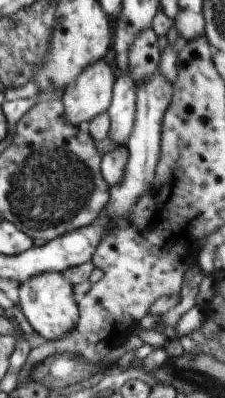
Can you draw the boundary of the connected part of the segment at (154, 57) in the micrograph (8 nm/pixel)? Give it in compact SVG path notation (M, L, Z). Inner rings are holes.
M150 27L139 34L129 49L129 75L136 83L150 77L159 67L161 52L158 46L158 36Z

